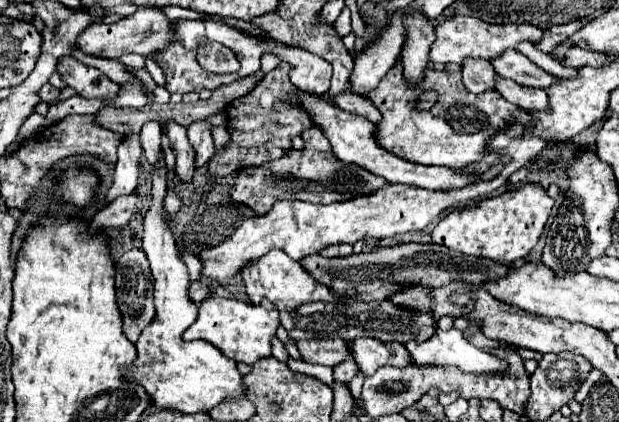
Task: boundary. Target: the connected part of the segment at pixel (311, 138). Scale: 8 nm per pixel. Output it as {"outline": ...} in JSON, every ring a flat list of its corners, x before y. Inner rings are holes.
{"outline":[[318,128,304,130,302,134,304,148,302,150,286,150,286,154,278,160,264,162,262,166,242,168,238,170,236,182,230,190,230,198,236,204,244,204,252,208,256,214,264,214,272,208,276,200,304,200,314,204,332,204,350,200,362,194,372,194,380,186,386,184,384,178,374,176,368,170,362,170,356,164,346,164,338,160,330,150,322,152,322,132]]}

